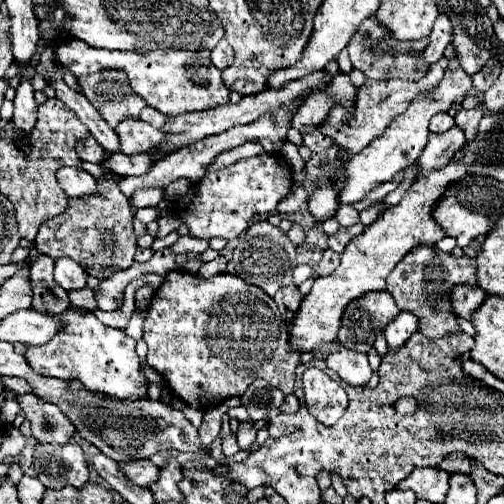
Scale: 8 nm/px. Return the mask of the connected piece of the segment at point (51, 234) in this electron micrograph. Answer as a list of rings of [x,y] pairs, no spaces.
[[[98,180],[96,193],[90,197],[70,199],[68,209],[40,225],[40,231],[34,239],[38,253],[58,257],[70,257],[80,267],[86,269],[88,275],[98,279],[108,279],[114,271],[126,269],[134,261],[136,237],[132,231],[132,209],[130,201],[120,193],[118,183],[110,180]]]

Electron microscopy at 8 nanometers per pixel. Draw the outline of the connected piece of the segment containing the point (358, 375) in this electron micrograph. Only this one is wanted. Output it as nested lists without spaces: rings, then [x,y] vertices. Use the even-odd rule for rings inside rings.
[[[340,349],[330,353],[326,357],[326,365],[350,385],[366,385],[372,375],[366,353],[358,353],[352,349]]]

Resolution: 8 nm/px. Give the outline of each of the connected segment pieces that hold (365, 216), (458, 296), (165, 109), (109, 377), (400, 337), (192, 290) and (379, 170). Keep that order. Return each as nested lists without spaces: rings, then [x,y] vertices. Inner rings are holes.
[[[376,201],[368,209],[360,211],[360,223],[362,225],[372,225],[372,221],[376,221],[380,217],[380,213],[384,213],[384,203],[382,201]]]
[[[456,285],[456,289],[450,293],[452,309],[456,309],[456,315],[470,319],[470,313],[480,307],[486,293],[480,287],[468,287],[468,285]]]
[[[70,39],[68,43],[60,45],[56,49],[56,59],[70,67],[70,71],[80,77],[80,75],[88,75],[88,73],[98,73],[98,71],[106,71],[106,69],[118,69],[118,71],[126,71],[130,85],[134,89],[134,93],[138,93],[146,105],[158,109],[164,115],[180,115],[184,111],[194,111],[194,109],[210,109],[222,103],[228,103],[230,91],[228,87],[222,83],[222,73],[220,69],[216,69],[214,65],[210,65],[210,59],[204,59],[198,51],[148,51],[148,53],[138,53],[138,51],[110,51],[110,49],[94,49],[90,45],[86,45],[80,39]]]
[[[66,309],[60,313],[60,321],[64,321],[64,331],[56,333],[52,341],[32,347],[26,345],[24,359],[28,365],[44,375],[58,379],[78,379],[86,389],[106,393],[118,399],[142,399],[146,397],[146,377],[140,373],[140,357],[136,355],[136,341],[130,339],[122,329],[108,327],[96,319],[90,311]]]
[[[400,311],[384,329],[386,333],[386,341],[390,349],[398,349],[400,345],[404,345],[404,341],[408,341],[408,337],[418,331],[418,321],[416,317],[412,317],[412,313],[404,313]]]
[[[170,271],[148,305],[138,313],[144,317],[144,341],[148,345],[146,363],[164,375],[166,387],[188,407],[206,413],[222,401],[242,395],[254,379],[268,381],[284,395],[294,393],[294,371],[300,365],[300,353],[290,349],[288,325],[274,299],[260,287],[248,285],[244,279],[230,273],[204,279],[188,271]]]
[[[454,57],[450,61],[448,75],[442,79],[442,83],[438,85],[438,89],[432,95],[420,95],[420,97],[416,97],[410,103],[410,107],[402,115],[398,115],[380,137],[376,137],[366,149],[362,149],[362,153],[356,153],[352,159],[320,161],[318,163],[320,177],[314,183],[313,189],[322,187],[322,185],[336,183],[336,179],[340,175],[344,175],[344,187],[338,193],[338,207],[342,207],[342,205],[354,205],[354,203],[362,201],[374,187],[378,187],[380,183],[390,181],[396,171],[406,169],[406,167],[410,167],[410,165],[416,163],[416,159],[420,157],[424,145],[428,143],[428,135],[430,135],[428,123],[430,123],[432,115],[436,115],[438,111],[448,111],[456,99],[462,99],[470,91],[470,87],[472,87],[470,75],[466,75],[466,71],[460,67],[458,59]]]

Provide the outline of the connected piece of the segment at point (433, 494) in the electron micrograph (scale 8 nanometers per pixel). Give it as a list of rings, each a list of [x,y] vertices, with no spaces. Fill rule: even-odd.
[[[420,467],[414,469],[404,481],[400,481],[400,489],[412,489],[418,499],[426,499],[430,503],[442,503],[448,491],[450,473],[438,467]]]

